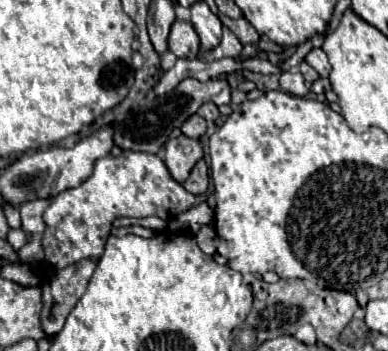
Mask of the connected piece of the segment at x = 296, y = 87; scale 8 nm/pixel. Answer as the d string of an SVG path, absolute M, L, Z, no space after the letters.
M297 71L297 73L283 73L281 75L281 89L283 91L287 91L287 93L291 93L291 95L299 95L299 97L303 97L303 95L307 95L309 93L309 89L307 89L307 85L305 85L305 79L303 79L303 75Z

